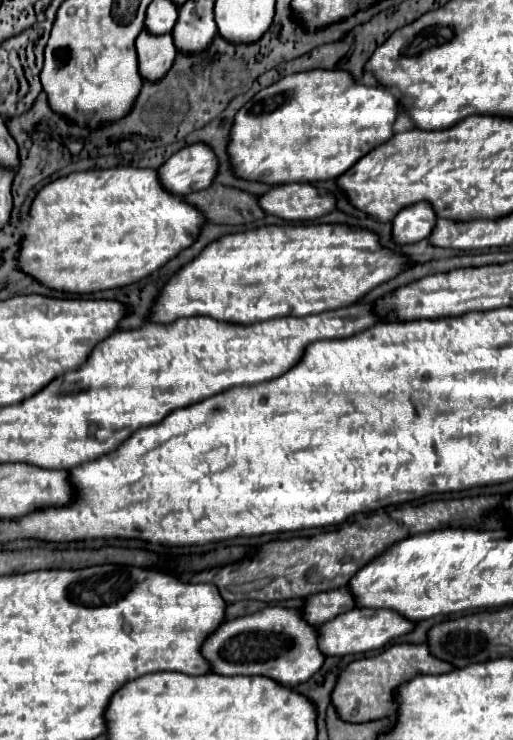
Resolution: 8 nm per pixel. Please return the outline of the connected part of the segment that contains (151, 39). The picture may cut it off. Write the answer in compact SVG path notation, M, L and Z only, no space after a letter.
M146 29L136 39L136 51L138 51L138 67L140 75L154 81L164 77L164 73L174 63L176 47L172 41L172 35L152 35Z

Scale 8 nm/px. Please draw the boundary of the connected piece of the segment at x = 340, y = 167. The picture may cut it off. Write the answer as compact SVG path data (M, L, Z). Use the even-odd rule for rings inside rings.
M314 69L294 73L278 83L258 91L234 117L226 153L236 177L246 181L262 181L268 185L284 183L316 183L340 177L358 159L392 137L392 123L400 113L398 99L382 87L354 85L346 71Z

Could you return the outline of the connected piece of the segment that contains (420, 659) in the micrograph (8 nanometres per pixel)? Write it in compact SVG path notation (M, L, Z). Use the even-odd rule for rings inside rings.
M424 643L422 645L392 645L380 655L364 657L344 667L344 671L340 673L332 689L330 701L336 707L336 713L340 715L340 719L348 723L366 723L374 719L394 717L394 705L390 701L390 693L398 685L414 679L416 675L426 675L426 673L438 675L438 673L448 673L452 669L454 667L450 663L436 659Z

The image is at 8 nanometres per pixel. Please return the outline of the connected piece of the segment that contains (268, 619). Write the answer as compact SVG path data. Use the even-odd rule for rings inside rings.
M266 607L258 613L238 617L218 625L204 641L202 655L210 663L210 673L218 675L262 675L284 687L296 687L308 681L324 663L318 649L318 629L308 625L298 609Z

